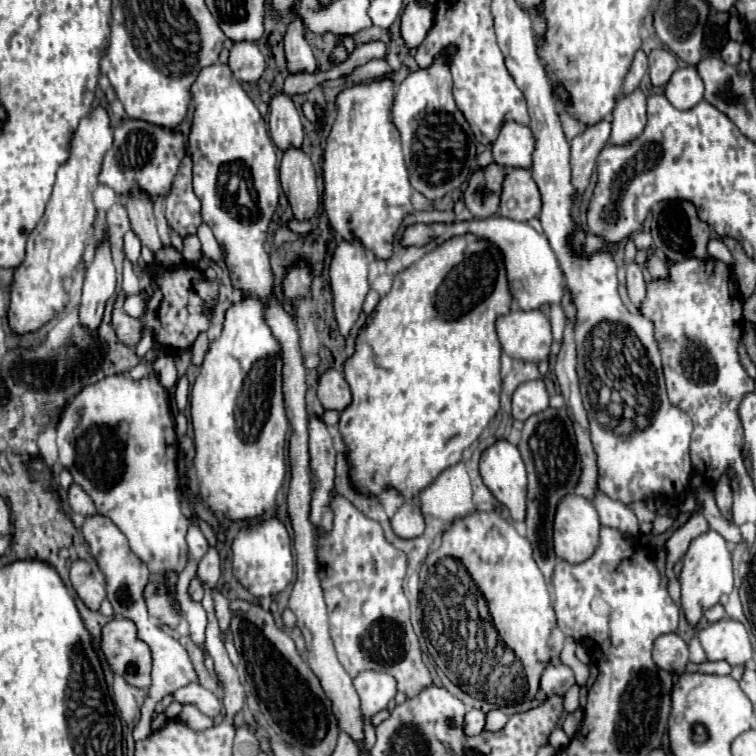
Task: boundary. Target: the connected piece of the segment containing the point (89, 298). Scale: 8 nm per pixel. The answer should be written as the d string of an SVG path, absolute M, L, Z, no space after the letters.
M104 236L98 246L92 264L86 270L84 276L84 292L80 302L80 322L92 330L100 326L104 306L114 296L116 290L116 272L110 252L108 236Z

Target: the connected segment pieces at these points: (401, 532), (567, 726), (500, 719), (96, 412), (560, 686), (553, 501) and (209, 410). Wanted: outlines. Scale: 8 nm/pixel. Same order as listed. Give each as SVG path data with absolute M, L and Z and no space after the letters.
M404 502L390 518L390 522L392 530L400 538L416 538L424 532L424 516L410 502Z
M578 708L578 710L574 710L574 712L570 712L570 714L566 716L566 720L562 722L562 728L564 728L564 732L566 732L568 736L574 736L578 724L582 722L582 716L584 716L582 708Z
M490 710L490 712L488 712L488 718L486 718L486 728L494 732L494 730L504 728L506 722L508 722L508 716L506 716L504 712L500 712L500 710Z
M126 374L106 376L104 380L84 388L62 412L58 422L58 462L52 466L52 474L58 476L62 470L68 470L74 478L74 484L80 486L96 504L98 514L108 516L128 538L132 552L148 564L152 574L166 570L182 572L188 558L186 532L196 518L186 518L180 502L178 470L176 470L176 452L178 442L174 434L174 420L170 416L168 392L162 388L156 376L148 376L140 382L132 382Z
M548 664L548 668L544 670L544 676L540 680L540 688L548 696L552 696L552 694L564 696L574 684L576 684L574 672L564 664Z
M546 408L544 412L530 416L524 422L522 438L518 444L518 450L522 454L522 460L526 464L528 472L528 512L526 512L526 528L528 528L528 542L534 550L534 560L540 566L544 578L550 582L550 576L554 572L554 546L552 546L552 526L554 516L560 500L574 492L580 474L582 464L576 450L576 434L570 416L566 414L566 408Z
M244 296L242 300L234 302L228 310L226 310L226 320L224 320L224 328L220 332L220 336L210 344L206 358L202 362L200 374L192 386L192 396L190 396L190 414L192 414L192 428L194 428L194 446L196 446L196 458L194 458L194 468L196 468L196 478L198 478L198 488L200 488L200 496L204 500L204 504L208 504L212 508L212 512L222 512L232 520L244 520L244 518L258 518L264 512L274 508L276 502L276 494L284 482L286 476L286 458L284 458L284 446L286 446L286 436L290 432L290 422L286 416L286 408L284 408L284 396L282 396L282 346L280 342L274 338L272 330L268 328L266 322L266 308L268 302L262 300L260 296Z

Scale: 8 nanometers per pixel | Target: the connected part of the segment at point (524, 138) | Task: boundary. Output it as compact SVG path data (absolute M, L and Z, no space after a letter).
M506 122L500 130L498 140L492 144L492 154L494 154L494 162L504 164L506 168L530 168L534 148L536 148L536 138L530 126L518 124L518 122Z

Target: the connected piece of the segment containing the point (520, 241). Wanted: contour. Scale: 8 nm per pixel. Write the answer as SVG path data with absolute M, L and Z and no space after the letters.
M486 218L486 220L470 220L470 222L458 222L458 224L432 224L432 226L410 226L404 232L402 244L404 246L422 246L430 240L444 242L452 236L460 236L464 232L472 232L476 236L484 236L486 240L492 240L494 244L500 244L500 250L504 252L504 262L508 268L508 282L512 288L512 296L516 300L516 306L522 310L536 310L544 304L560 304L564 296L564 272L556 260L556 254L552 252L548 240L544 234L536 232L532 226L524 222L514 222L510 218Z

